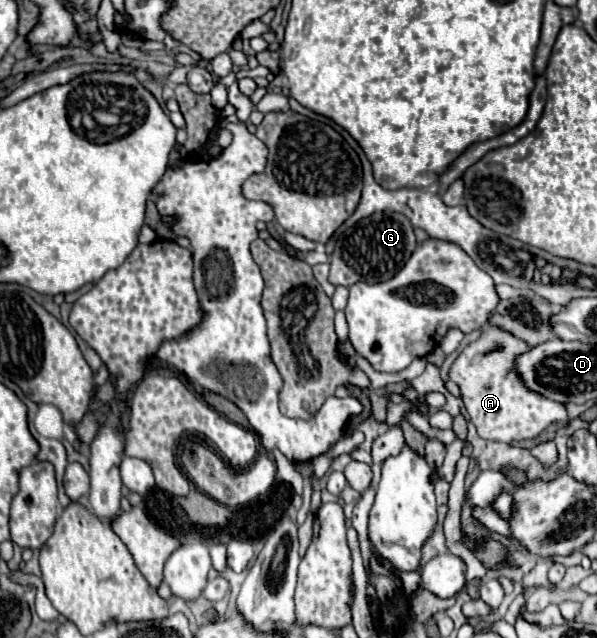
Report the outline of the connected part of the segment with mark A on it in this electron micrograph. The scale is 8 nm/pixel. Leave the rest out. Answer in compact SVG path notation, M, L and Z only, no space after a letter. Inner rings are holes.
M486 326L482 328L480 338L464 346L460 356L450 366L448 376L458 384L470 422L484 440L512 442L536 438L552 422L564 422L568 418L566 406L562 402L550 402L548 398L526 390L526 386L522 386L522 378L514 374L514 358L526 350L530 350L530 346L520 338L514 338L514 334L508 330Z

